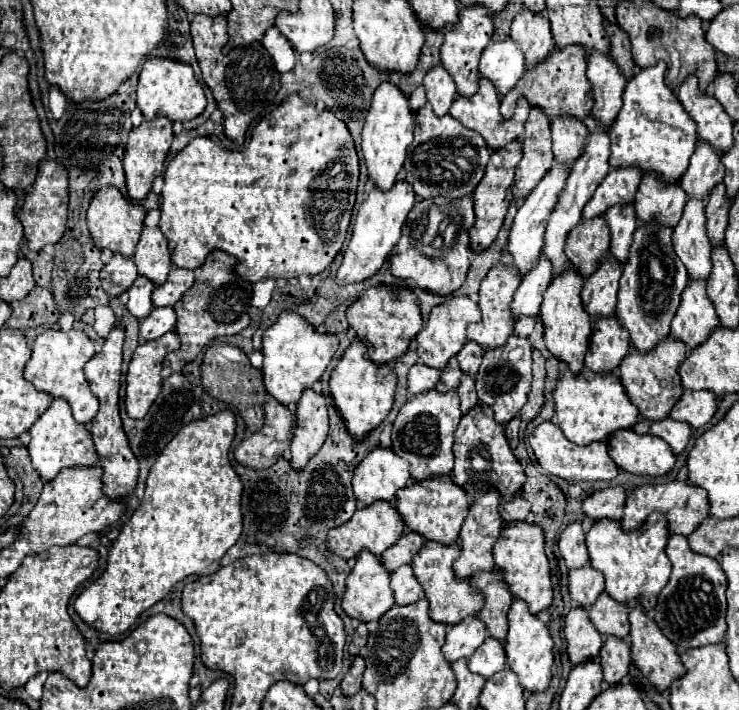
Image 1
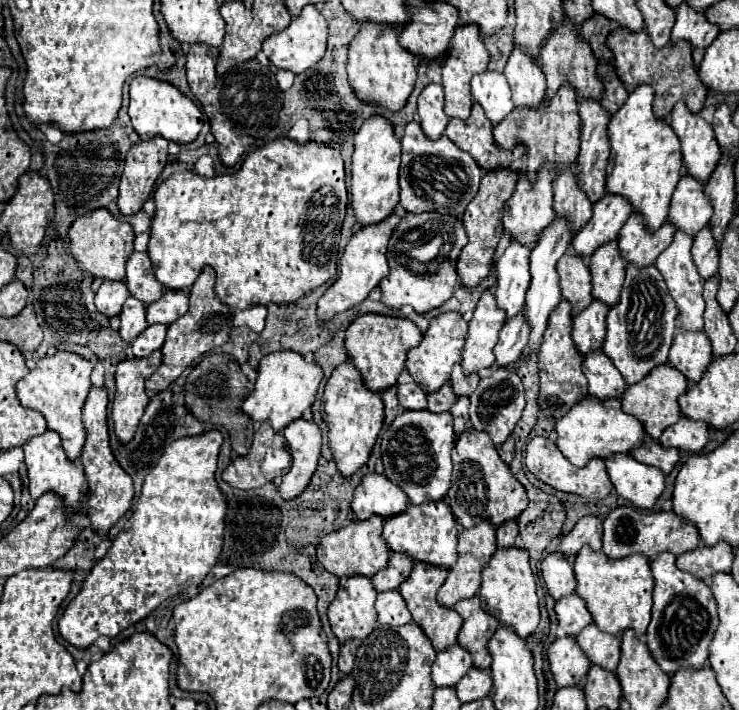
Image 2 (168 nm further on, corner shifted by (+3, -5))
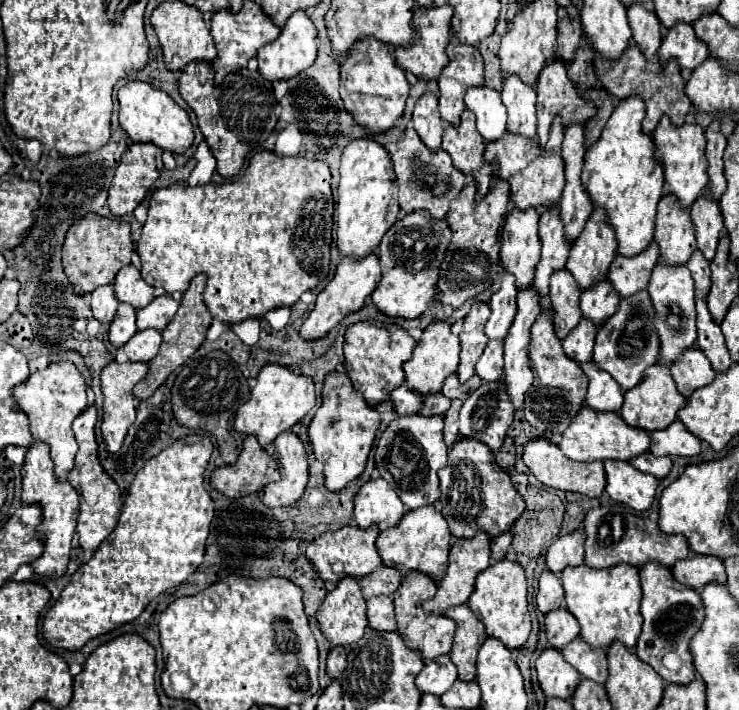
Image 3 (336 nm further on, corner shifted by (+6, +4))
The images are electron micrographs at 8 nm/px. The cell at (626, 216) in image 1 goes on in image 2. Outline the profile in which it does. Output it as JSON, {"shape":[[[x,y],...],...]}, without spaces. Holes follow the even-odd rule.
{"shape":[[[606,243],[590,257],[590,273],[592,273],[592,297],[614,307],[620,299],[622,283],[624,283],[624,261],[618,253],[618,243]]]}

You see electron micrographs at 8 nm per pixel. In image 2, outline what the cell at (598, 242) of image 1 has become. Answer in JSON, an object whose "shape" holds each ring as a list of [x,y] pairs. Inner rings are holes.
{"shape":[[[570,251],[564,253],[556,265],[558,277],[560,277],[560,291],[562,297],[572,305],[572,317],[584,311],[592,303],[592,275],[584,263],[584,259]]]}

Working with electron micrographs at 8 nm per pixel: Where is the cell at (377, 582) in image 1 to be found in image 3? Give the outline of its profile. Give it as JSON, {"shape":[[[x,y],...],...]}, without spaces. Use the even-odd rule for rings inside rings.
{"shape":[[[343,578],[333,592],[329,592],[321,604],[321,608],[317,610],[317,620],[321,626],[321,632],[325,634],[325,638],[333,644],[339,646],[347,646],[347,644],[355,644],[367,626],[367,616],[365,616],[365,598],[363,592],[359,588],[359,582],[355,578]]]}

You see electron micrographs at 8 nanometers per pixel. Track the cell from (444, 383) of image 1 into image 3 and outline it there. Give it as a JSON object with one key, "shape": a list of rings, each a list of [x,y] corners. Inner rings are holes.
{"shape":[[[441,392],[429,394],[429,396],[423,398],[423,408],[421,408],[421,412],[423,412],[425,416],[431,416],[431,414],[445,414],[445,412],[449,410],[449,404],[451,404],[451,400],[449,400],[447,396],[443,396]]]}

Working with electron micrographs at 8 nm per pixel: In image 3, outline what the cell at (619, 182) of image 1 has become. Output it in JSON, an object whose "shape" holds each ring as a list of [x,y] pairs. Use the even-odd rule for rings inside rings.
{"shape":[[[595,208],[583,232],[575,240],[565,268],[577,278],[581,290],[585,290],[595,280],[607,276],[615,250],[615,230],[607,224],[607,212],[605,208]]]}

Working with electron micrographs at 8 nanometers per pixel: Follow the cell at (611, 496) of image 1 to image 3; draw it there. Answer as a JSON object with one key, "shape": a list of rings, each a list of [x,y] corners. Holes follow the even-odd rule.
{"shape":[[[573,530],[557,538],[547,550],[547,568],[555,574],[563,572],[565,566],[583,564],[585,556],[585,530]]]}

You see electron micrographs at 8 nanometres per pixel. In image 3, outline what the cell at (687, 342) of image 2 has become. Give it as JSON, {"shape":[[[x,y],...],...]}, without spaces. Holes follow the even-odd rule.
{"shape":[[[695,346],[683,350],[679,360],[675,360],[671,366],[671,376],[679,388],[679,392],[689,398],[693,390],[699,386],[707,386],[715,378],[715,370],[711,368],[711,362],[703,354],[703,350],[697,350]]]}

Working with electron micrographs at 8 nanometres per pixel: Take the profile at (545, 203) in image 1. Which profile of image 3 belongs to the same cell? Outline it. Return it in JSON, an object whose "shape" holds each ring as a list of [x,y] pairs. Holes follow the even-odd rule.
{"shape":[[[501,270],[499,278],[501,286],[497,292],[493,292],[489,300],[491,316],[485,324],[485,334],[489,338],[503,340],[517,314],[517,286],[515,286],[515,276],[511,276],[511,272],[507,270]]]}

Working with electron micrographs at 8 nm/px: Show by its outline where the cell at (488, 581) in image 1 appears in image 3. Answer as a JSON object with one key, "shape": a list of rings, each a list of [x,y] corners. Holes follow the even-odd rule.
{"shape":[[[459,604],[447,610],[449,618],[457,622],[457,632],[451,648],[451,660],[457,664],[461,680],[475,680],[475,662],[479,646],[487,640],[485,626],[479,618],[469,610],[467,604]]]}

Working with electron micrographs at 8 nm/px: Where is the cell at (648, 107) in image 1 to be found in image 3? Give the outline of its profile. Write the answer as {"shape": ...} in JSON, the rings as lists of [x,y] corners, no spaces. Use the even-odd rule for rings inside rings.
{"shape":[[[641,96],[619,100],[599,140],[587,150],[581,176],[593,204],[607,210],[607,220],[617,234],[617,250],[625,256],[643,252],[645,246],[649,246],[649,242],[653,240],[657,204],[665,186],[663,164],[655,156],[655,140],[641,128],[643,118],[645,102]]]}

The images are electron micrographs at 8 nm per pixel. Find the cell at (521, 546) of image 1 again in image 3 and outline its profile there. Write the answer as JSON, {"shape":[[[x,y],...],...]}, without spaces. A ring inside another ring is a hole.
{"shape":[[[503,558],[493,562],[487,570],[483,570],[475,580],[475,590],[469,596],[467,604],[475,612],[475,616],[479,616],[479,620],[485,624],[487,636],[503,640],[507,648],[519,648],[527,642],[527,636],[531,632],[531,618],[527,610],[527,578],[519,562]]]}

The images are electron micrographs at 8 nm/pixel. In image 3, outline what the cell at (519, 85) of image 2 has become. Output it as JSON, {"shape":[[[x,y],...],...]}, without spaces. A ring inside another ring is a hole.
{"shape":[[[509,74],[503,80],[501,96],[509,112],[507,130],[527,136],[527,138],[537,138],[537,132],[535,132],[537,92],[535,88],[525,84],[517,74]]]}

